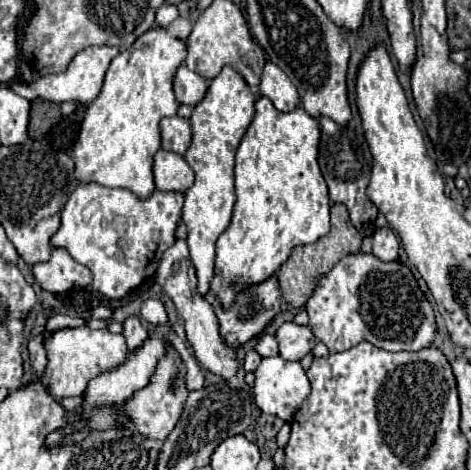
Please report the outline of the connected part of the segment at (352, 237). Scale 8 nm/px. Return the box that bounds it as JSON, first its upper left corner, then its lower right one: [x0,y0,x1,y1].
[277,205,361,309]

